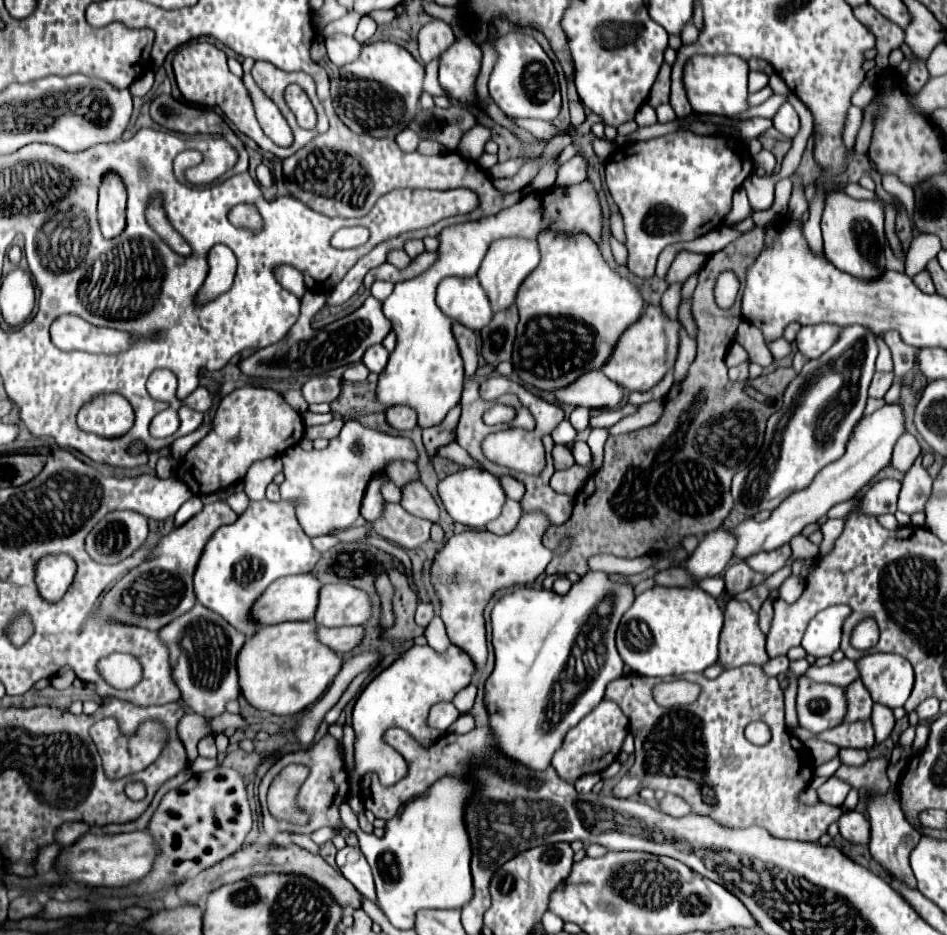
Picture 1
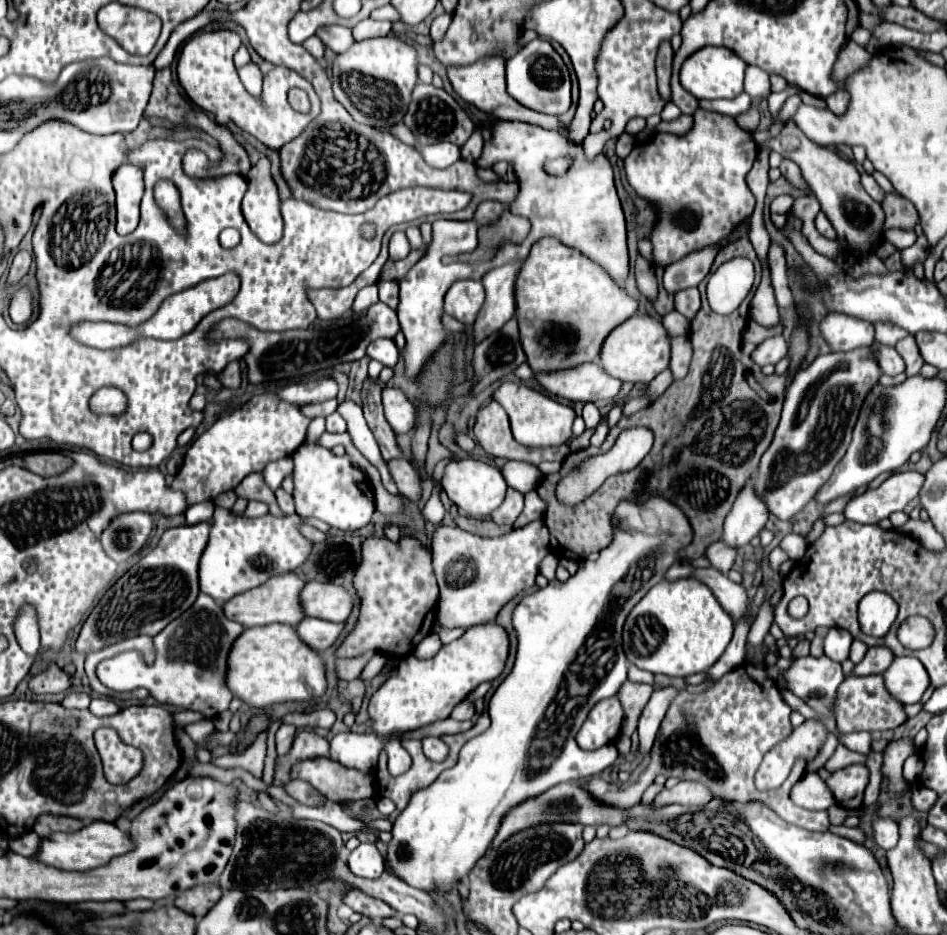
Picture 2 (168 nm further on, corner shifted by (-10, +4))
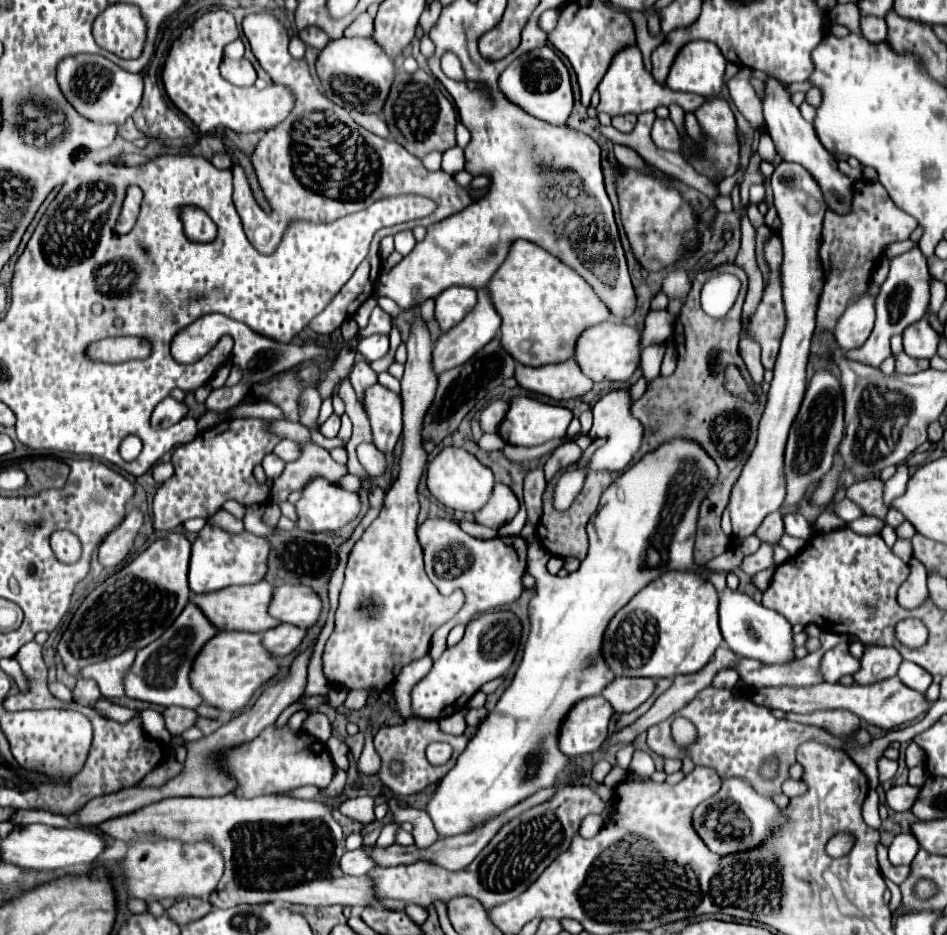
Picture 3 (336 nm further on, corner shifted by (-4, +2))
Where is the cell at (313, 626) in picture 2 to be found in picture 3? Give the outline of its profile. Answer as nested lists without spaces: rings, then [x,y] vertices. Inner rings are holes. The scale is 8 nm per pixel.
[[[279,624],[275,626],[275,630],[267,630],[263,634],[263,644],[267,646],[267,650],[271,650],[271,654],[287,656],[301,646],[305,634],[307,634],[305,628],[291,626],[291,624]]]

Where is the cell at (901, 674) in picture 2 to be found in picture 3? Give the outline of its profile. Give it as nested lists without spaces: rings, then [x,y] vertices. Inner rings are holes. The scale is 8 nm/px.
[[[907,660],[901,662],[897,678],[905,686],[909,686],[911,690],[917,690],[917,692],[925,692],[931,684],[931,676],[921,666],[915,666],[915,662],[907,662]]]

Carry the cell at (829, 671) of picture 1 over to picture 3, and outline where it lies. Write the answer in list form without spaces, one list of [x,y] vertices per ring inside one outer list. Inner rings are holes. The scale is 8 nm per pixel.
[[[863,644],[863,648],[865,650],[861,656],[861,668],[853,674],[857,684],[881,682],[897,674],[897,668],[903,662],[903,658],[899,658],[899,652],[895,648],[867,646],[867,644]]]

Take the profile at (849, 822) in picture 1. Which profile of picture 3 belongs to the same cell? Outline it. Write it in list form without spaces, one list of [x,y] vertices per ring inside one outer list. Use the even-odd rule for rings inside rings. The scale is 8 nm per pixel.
[[[899,834],[889,846],[889,860],[895,866],[911,864],[911,858],[915,858],[915,850],[919,850],[917,838],[913,834]]]

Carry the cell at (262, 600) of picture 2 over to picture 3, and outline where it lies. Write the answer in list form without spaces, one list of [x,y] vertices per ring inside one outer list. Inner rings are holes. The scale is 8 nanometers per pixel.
[[[261,580],[251,586],[229,586],[229,588],[217,590],[215,594],[201,594],[201,596],[197,594],[197,596],[191,596],[191,602],[195,602],[203,610],[203,614],[207,614],[209,622],[215,624],[219,630],[265,632],[265,630],[271,630],[281,624],[277,618],[273,618],[267,612],[269,604],[273,600],[273,590],[275,590],[275,586],[271,582]]]

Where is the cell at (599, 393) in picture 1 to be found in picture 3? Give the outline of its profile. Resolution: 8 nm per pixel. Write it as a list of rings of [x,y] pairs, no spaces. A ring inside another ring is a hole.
[[[575,360],[561,362],[559,366],[539,366],[527,368],[517,364],[515,378],[521,388],[545,394],[553,400],[581,398],[593,390],[593,380],[587,378]]]

